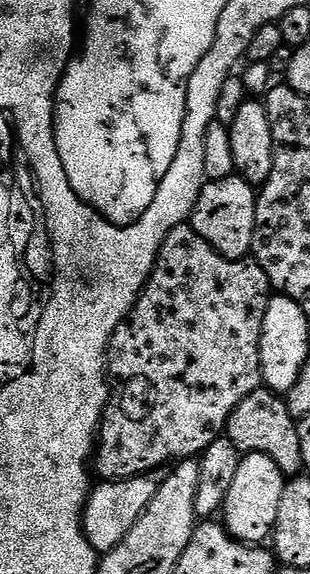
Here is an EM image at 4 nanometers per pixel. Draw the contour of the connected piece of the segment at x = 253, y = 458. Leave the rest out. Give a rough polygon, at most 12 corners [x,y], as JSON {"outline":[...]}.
{"outline":[[245,453],[222,510],[238,541],[273,536],[286,474]]}

